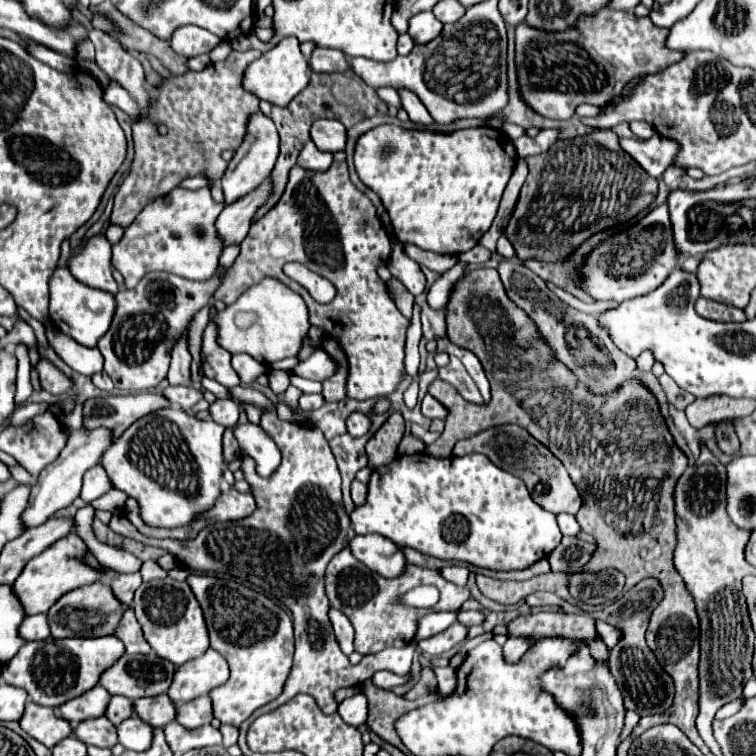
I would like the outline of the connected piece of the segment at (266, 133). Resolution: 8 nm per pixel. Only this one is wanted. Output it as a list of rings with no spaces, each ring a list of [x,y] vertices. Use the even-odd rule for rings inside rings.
[[[255,112],[251,118],[249,118],[249,124],[247,124],[247,136],[251,138],[245,138],[243,144],[249,144],[249,146],[241,146],[233,160],[229,162],[223,178],[221,178],[221,186],[223,186],[223,194],[225,194],[225,204],[231,204],[235,200],[239,200],[241,196],[253,192],[253,188],[257,188],[273,170],[275,166],[275,160],[277,160],[277,154],[279,154],[279,134],[277,134],[277,128],[273,126],[271,118],[263,116],[261,112]],[[245,152],[245,154],[241,154]],[[241,154],[241,158],[239,158]]]

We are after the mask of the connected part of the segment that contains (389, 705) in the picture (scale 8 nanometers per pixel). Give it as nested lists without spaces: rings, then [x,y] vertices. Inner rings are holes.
[[[367,680],[363,684],[363,692],[369,700],[369,716],[367,716],[367,726],[377,734],[381,736],[385,742],[393,744],[395,748],[399,748],[401,752],[407,754],[407,748],[403,746],[401,738],[397,736],[395,728],[393,728],[393,722],[397,716],[409,712],[411,708],[417,708],[417,706],[423,706],[425,700],[419,698],[419,700],[407,700],[403,696],[397,696],[393,694],[391,690],[379,690],[371,684],[371,680]]]

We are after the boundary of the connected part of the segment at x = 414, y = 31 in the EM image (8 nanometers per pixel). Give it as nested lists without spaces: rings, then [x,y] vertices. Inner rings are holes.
[[[419,12],[409,20],[407,34],[413,38],[415,44],[427,44],[435,36],[439,36],[443,24],[433,16],[433,12]]]

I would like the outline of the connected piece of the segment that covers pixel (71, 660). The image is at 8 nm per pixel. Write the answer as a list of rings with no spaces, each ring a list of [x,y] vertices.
[[[115,636],[101,638],[47,638],[41,642],[25,642],[9,664],[1,666],[1,678],[11,686],[23,688],[35,704],[59,706],[97,686],[99,676],[123,654],[123,642]]]

